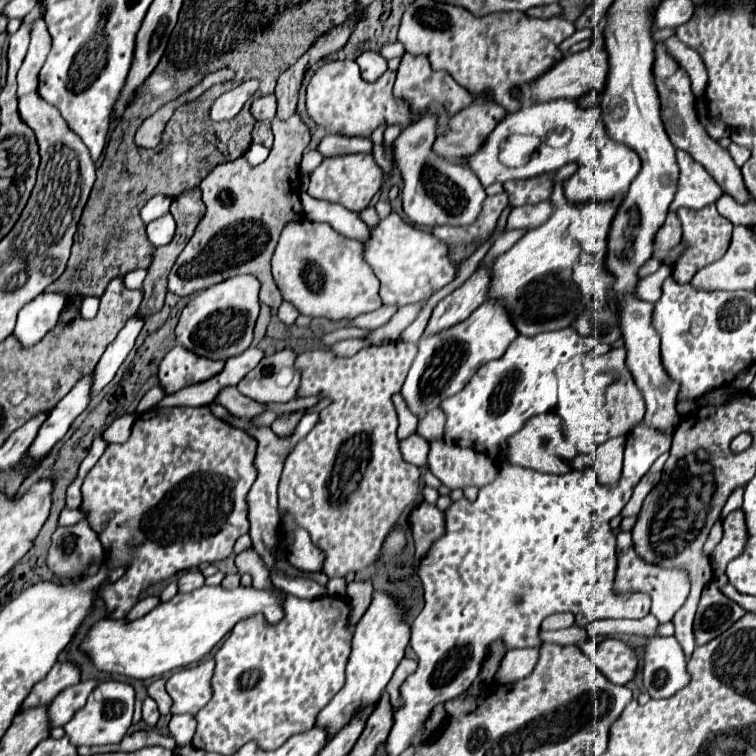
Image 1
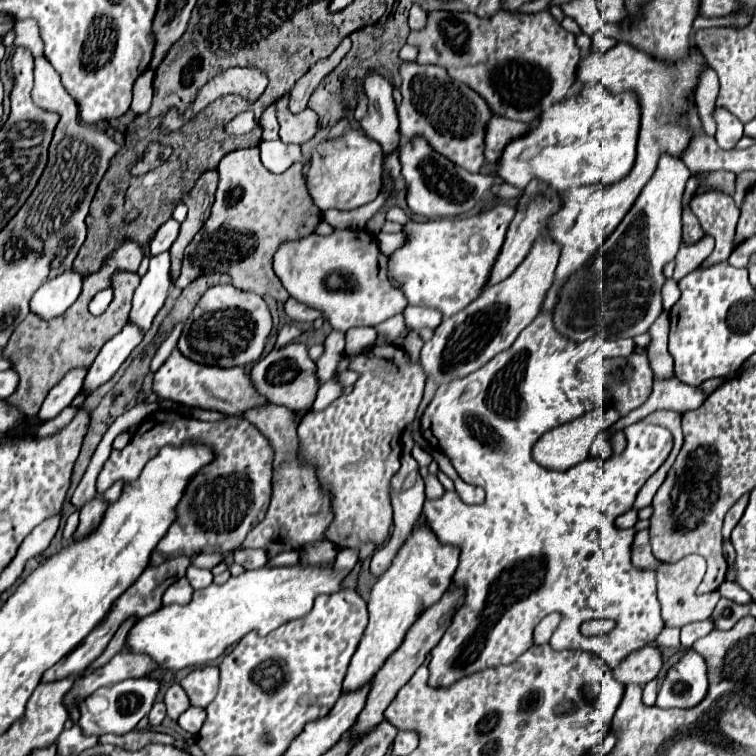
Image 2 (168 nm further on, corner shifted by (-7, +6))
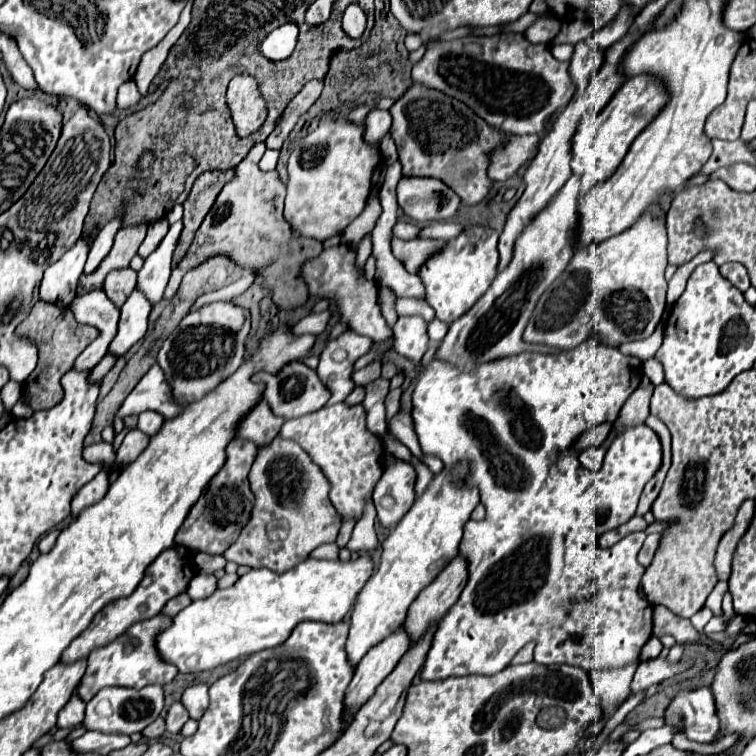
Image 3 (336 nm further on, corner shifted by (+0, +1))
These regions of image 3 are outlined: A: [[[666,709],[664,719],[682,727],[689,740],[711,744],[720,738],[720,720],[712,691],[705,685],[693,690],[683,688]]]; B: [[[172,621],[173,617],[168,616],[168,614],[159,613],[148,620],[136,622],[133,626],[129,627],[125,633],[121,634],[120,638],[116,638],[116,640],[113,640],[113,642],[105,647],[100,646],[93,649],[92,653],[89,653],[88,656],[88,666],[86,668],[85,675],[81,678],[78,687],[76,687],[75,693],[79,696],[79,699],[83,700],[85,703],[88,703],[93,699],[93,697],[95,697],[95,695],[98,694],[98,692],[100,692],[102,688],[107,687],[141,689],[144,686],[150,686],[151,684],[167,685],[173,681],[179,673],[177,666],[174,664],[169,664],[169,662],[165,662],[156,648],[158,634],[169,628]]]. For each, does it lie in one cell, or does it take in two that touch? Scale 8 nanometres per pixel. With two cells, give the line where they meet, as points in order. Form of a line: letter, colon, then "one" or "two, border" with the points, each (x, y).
A: one
B: one

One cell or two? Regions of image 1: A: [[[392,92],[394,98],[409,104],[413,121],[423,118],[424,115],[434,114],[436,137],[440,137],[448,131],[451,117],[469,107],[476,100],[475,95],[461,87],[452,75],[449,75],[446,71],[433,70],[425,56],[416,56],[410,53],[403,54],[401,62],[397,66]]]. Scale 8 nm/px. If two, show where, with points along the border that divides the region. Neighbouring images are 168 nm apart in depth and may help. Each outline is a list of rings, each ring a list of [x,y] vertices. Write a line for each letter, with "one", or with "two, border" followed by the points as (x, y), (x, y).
A: one

